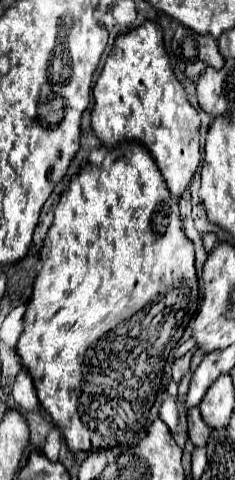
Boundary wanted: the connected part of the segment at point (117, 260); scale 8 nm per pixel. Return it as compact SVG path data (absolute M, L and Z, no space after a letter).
M125 142L117 148L111 148L103 160L101 166L87 164L69 184L69 190L63 192L59 204L55 206L55 220L49 230L49 256L41 268L39 278L33 284L33 294L27 304L25 316L23 316L23 332L17 340L17 354L21 356L23 368L31 374L37 398L41 408L51 414L55 426L61 430L67 448L71 452L93 452L93 450L107 450L121 446L135 438L147 424L149 410L155 402L155 396L161 388L161 376L163 366L181 340L189 320L195 316L195 310L199 306L199 280L195 274L195 256L193 256L193 244L183 234L181 222L179 222L179 204L175 198L171 198L169 190L165 188L165 182L161 180L159 168L153 162L153 156L143 150L137 142Z

